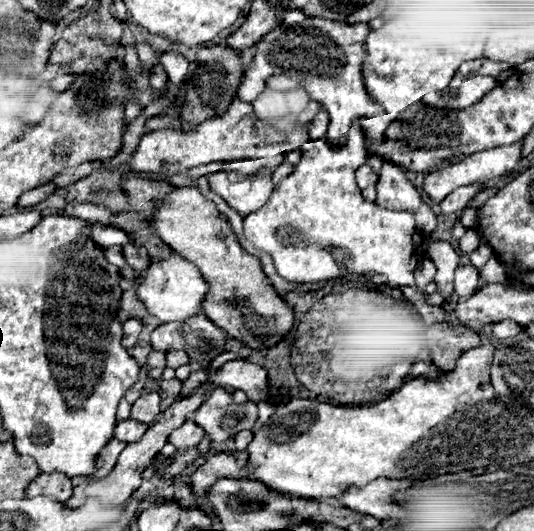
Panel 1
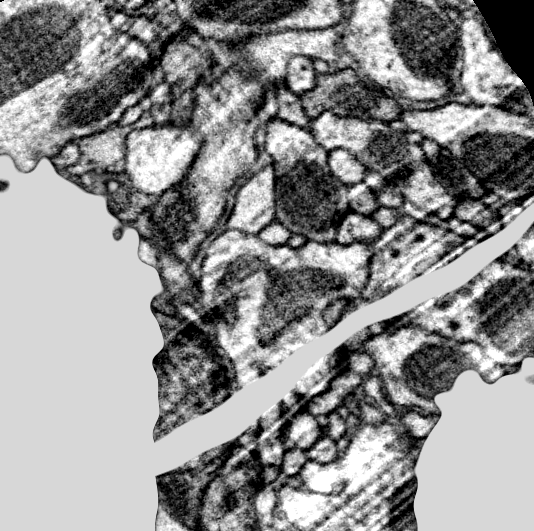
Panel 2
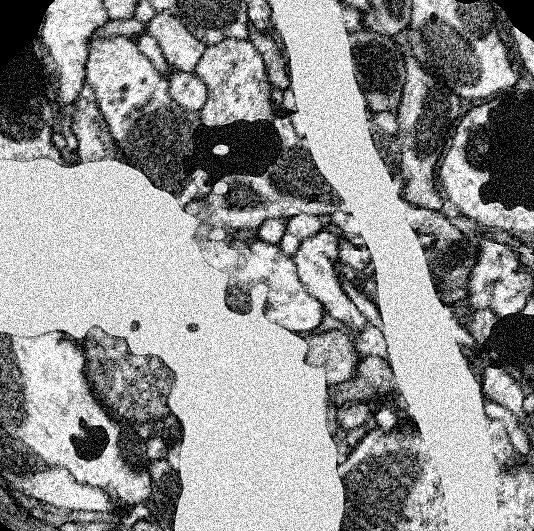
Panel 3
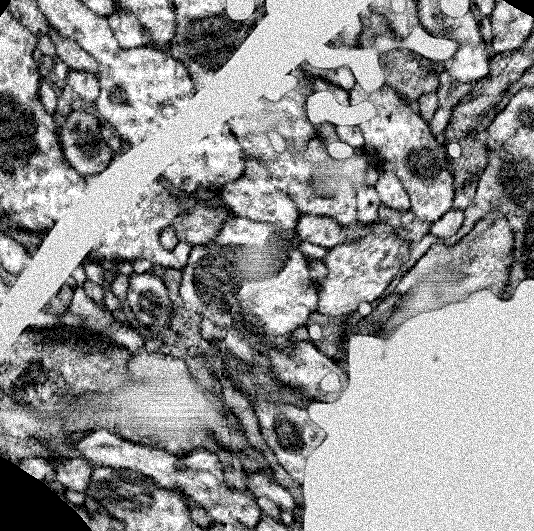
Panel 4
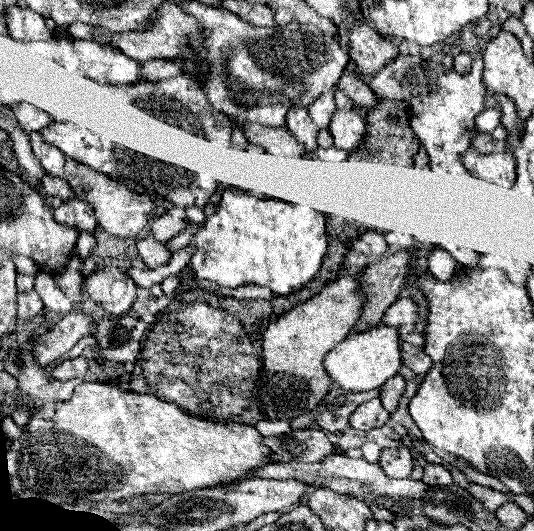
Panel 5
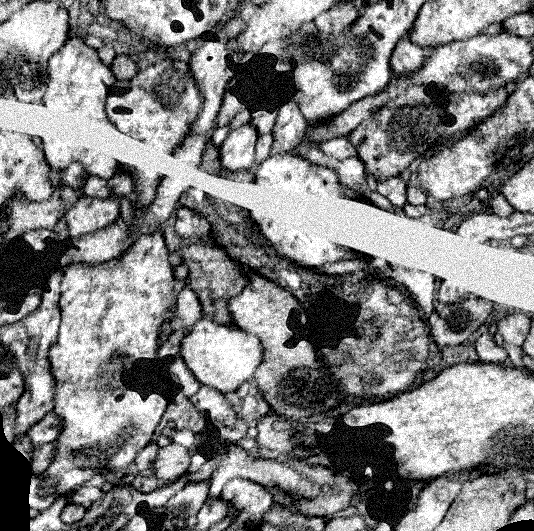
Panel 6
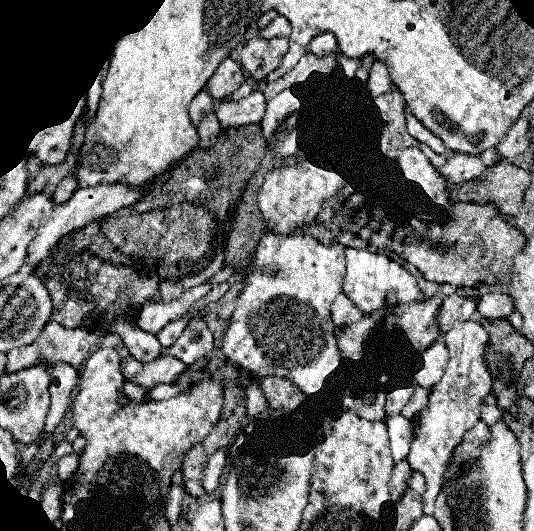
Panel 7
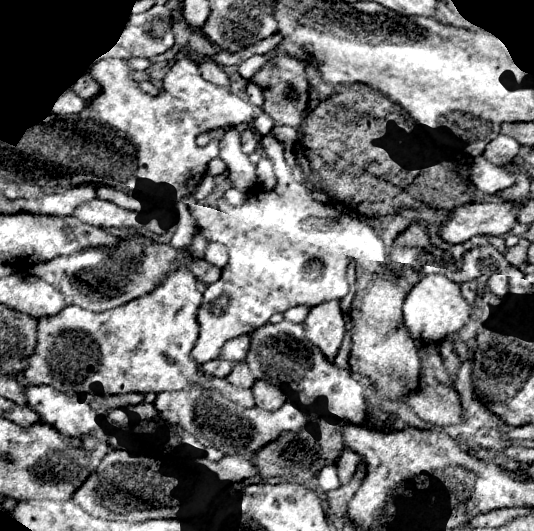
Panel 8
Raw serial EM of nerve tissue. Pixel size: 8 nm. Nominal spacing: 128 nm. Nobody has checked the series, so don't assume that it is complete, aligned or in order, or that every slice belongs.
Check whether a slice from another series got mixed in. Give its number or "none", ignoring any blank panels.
none

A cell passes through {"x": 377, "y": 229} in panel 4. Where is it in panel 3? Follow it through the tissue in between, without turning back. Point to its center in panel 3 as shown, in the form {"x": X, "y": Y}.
{"x": 319, "y": 276}

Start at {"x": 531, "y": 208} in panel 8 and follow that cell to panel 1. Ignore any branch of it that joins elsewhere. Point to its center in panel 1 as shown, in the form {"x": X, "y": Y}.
{"x": 240, "y": 374}

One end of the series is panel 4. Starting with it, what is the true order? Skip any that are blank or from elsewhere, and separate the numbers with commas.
4, 7, 2, 8, 1, 3, 5, 6

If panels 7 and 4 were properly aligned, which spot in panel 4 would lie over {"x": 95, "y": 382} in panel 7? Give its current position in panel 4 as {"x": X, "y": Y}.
{"x": 10, "y": 251}

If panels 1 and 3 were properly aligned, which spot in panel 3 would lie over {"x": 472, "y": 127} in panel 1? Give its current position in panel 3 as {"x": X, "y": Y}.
{"x": 134, "y": 115}

